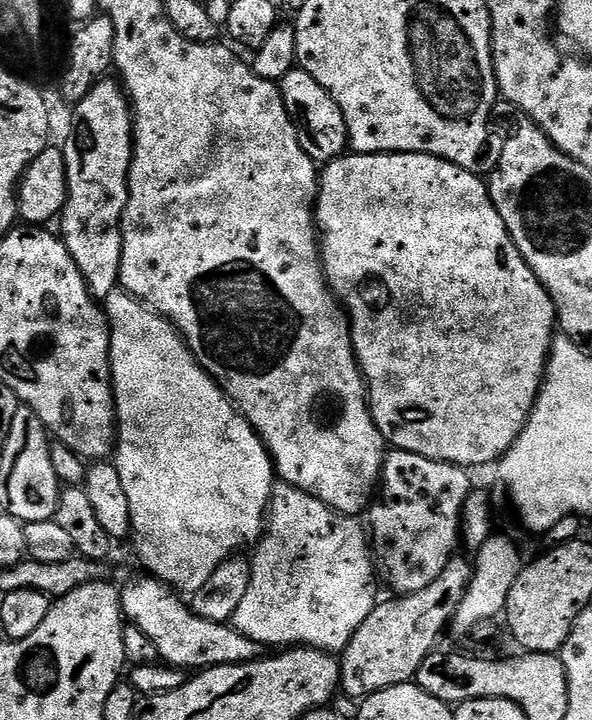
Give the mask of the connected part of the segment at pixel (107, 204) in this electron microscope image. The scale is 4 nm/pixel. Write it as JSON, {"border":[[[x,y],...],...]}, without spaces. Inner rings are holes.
{"border":[[[112,78],[95,84],[86,98],[75,105],[74,112],[72,133],[62,144],[68,175],[68,201],[58,217],[58,235],[70,258],[74,258],[92,299],[103,302],[111,292],[117,291],[120,282],[120,223],[128,201],[134,117],[123,87]]]}

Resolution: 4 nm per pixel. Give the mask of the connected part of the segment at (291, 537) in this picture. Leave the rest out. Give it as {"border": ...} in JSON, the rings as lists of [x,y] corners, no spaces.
{"border":[[[280,482],[273,489],[266,531],[254,551],[256,557],[250,560],[250,586],[246,598],[242,598],[238,610],[234,610],[230,621],[232,627],[262,646],[269,640],[272,644],[280,644],[276,646],[307,646],[333,654],[343,653],[379,599],[370,542],[363,523],[357,517],[334,511],[320,499]]]}

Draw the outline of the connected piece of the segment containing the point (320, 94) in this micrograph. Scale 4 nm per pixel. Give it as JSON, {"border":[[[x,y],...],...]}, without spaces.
{"border":[[[299,66],[292,68],[290,74],[278,81],[278,87],[286,110],[296,121],[298,142],[302,142],[302,150],[306,150],[310,159],[327,162],[336,160],[349,151],[346,118],[338,102],[334,102],[332,95],[307,70]]]}

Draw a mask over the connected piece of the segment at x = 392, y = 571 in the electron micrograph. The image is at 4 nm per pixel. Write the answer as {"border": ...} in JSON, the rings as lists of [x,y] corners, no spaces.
{"border":[[[392,450],[385,455],[382,479],[367,509],[366,524],[375,555],[378,560],[380,555],[388,571],[393,593],[407,594],[430,586],[457,555],[464,503],[474,491],[468,476],[458,464],[431,460],[422,454]]]}

